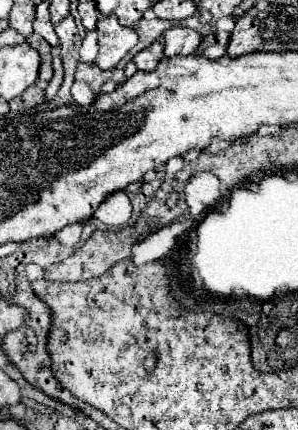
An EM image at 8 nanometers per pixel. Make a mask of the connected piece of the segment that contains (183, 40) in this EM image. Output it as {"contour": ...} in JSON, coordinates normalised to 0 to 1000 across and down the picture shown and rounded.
{"contour":[[[581,63],[581,67],[554,72],[547,95],[554,95],[554,128],[587,133],[587,128],[641,128],[641,123],[654,123],[668,100],[681,95],[681,86],[648,67]]]}

